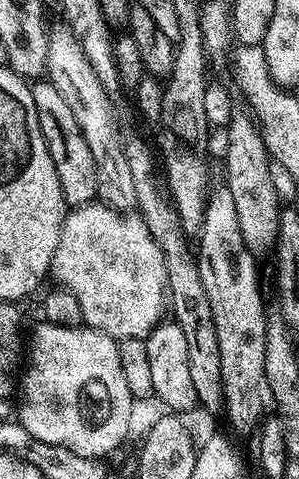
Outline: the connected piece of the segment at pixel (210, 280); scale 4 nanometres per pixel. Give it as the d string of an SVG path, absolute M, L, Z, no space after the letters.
M223 180L210 183L205 204L205 224L199 233L197 245L201 285L205 288L205 296L209 296L209 308L213 308L213 328L217 328L217 344L221 348L223 410L237 429L254 431L264 417L263 409L269 406L265 380L267 306L259 291L256 255L242 239L236 205Z

